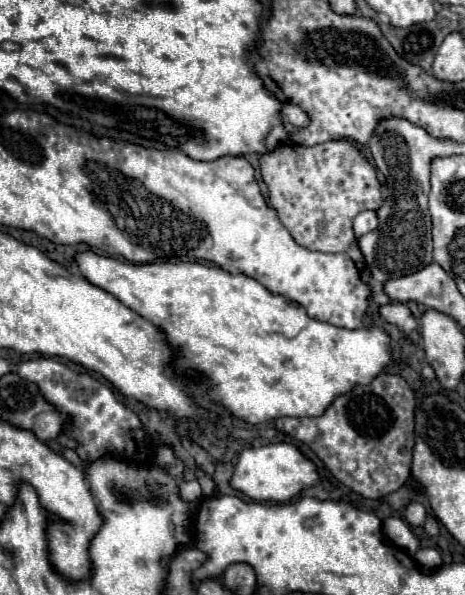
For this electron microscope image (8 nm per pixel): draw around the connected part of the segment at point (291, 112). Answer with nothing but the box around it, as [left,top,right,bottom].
[283,103,310,127]

